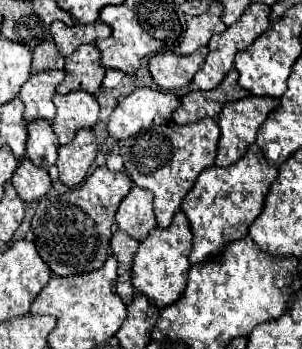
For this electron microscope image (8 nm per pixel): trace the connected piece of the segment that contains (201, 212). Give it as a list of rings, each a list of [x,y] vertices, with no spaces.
[[[251,144],[247,152],[227,168],[205,168],[197,176],[195,186],[189,190],[181,204],[181,210],[189,218],[193,232],[193,248],[189,254],[189,262],[205,262],[213,254],[219,254],[219,250],[223,250],[229,242],[245,238],[247,228],[259,216],[267,190],[275,178],[277,168],[271,166],[267,158],[263,158],[263,150],[259,150],[257,144]]]

